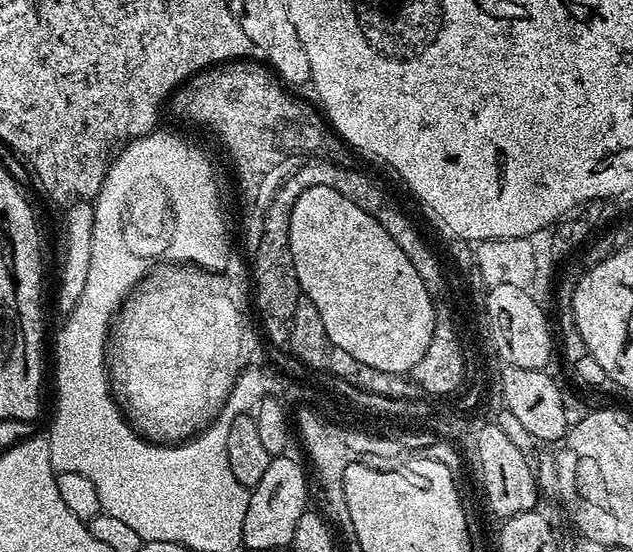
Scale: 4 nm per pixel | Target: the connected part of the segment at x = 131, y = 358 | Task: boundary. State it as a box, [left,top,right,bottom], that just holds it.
[107,264,264,444]

